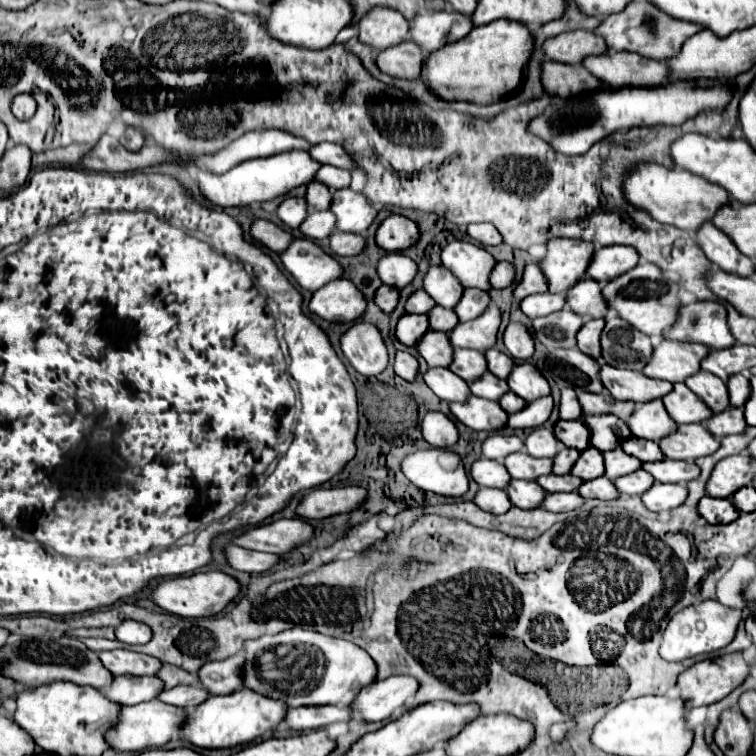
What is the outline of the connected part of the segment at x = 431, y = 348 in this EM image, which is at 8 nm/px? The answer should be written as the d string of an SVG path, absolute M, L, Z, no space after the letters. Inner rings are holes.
M428 329L416 343L416 351L426 359L430 367L446 367L452 361L452 345L442 331Z

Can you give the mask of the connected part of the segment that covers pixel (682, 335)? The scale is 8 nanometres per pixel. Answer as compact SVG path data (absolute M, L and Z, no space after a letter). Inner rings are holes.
M716 301L682 305L676 323L664 333L664 339L702 343L710 349L726 349L736 343L726 325L726 309Z

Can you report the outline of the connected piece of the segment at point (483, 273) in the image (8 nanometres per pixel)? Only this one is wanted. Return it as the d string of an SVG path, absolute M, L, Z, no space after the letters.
M452 241L442 251L442 263L456 273L464 287L490 289L488 273L496 261L484 247L468 241Z

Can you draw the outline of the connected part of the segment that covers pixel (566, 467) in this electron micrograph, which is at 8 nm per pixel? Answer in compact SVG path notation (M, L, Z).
M560 449L558 453L556 453L556 457L554 457L554 465L552 465L552 473L556 473L556 475L564 475L564 473L568 473L570 469L572 469L572 465L576 463L576 459L580 457L580 451L576 451L576 449Z

